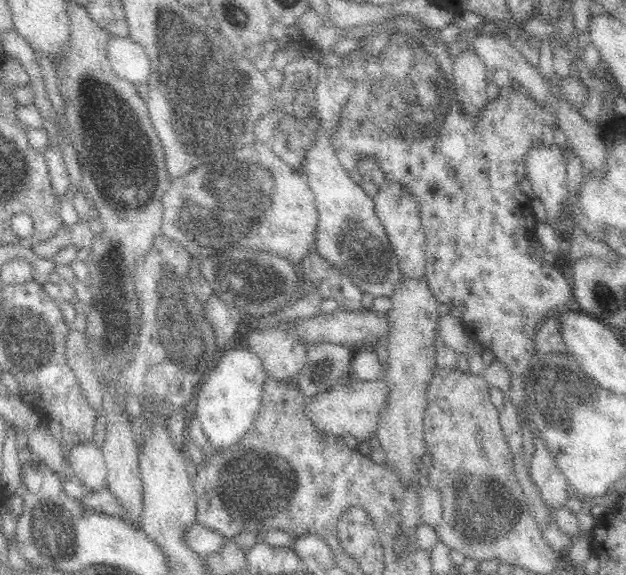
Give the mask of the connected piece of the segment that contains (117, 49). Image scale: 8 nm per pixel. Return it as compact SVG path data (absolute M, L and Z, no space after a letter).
M110 37L106 57L115 73L125 83L145 83L150 71L150 62L139 44L127 37Z

